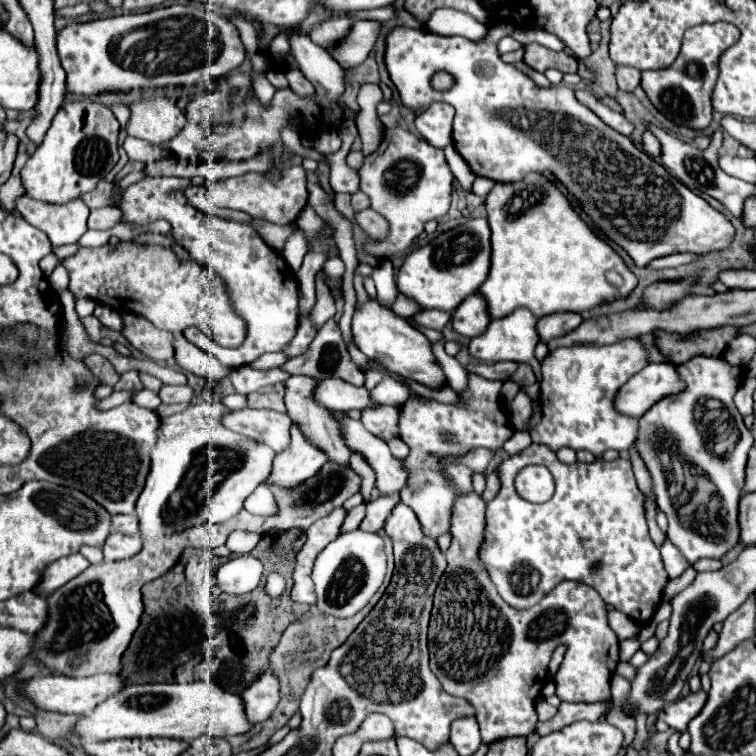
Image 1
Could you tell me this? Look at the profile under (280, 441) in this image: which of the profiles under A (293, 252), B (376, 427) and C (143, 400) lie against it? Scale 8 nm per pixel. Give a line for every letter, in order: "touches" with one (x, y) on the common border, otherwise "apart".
A: apart
B: apart
C: apart

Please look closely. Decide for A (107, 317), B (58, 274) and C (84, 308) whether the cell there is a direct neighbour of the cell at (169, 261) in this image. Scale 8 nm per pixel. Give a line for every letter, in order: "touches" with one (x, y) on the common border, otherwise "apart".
A: touches (109, 306)
B: touches (67, 272)
C: touches (87, 298)

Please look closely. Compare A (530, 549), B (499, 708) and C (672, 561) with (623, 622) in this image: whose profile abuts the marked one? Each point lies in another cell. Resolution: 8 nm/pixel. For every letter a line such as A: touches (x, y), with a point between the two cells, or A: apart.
A: touches (627, 615)
B: touches (611, 627)
C: apart

